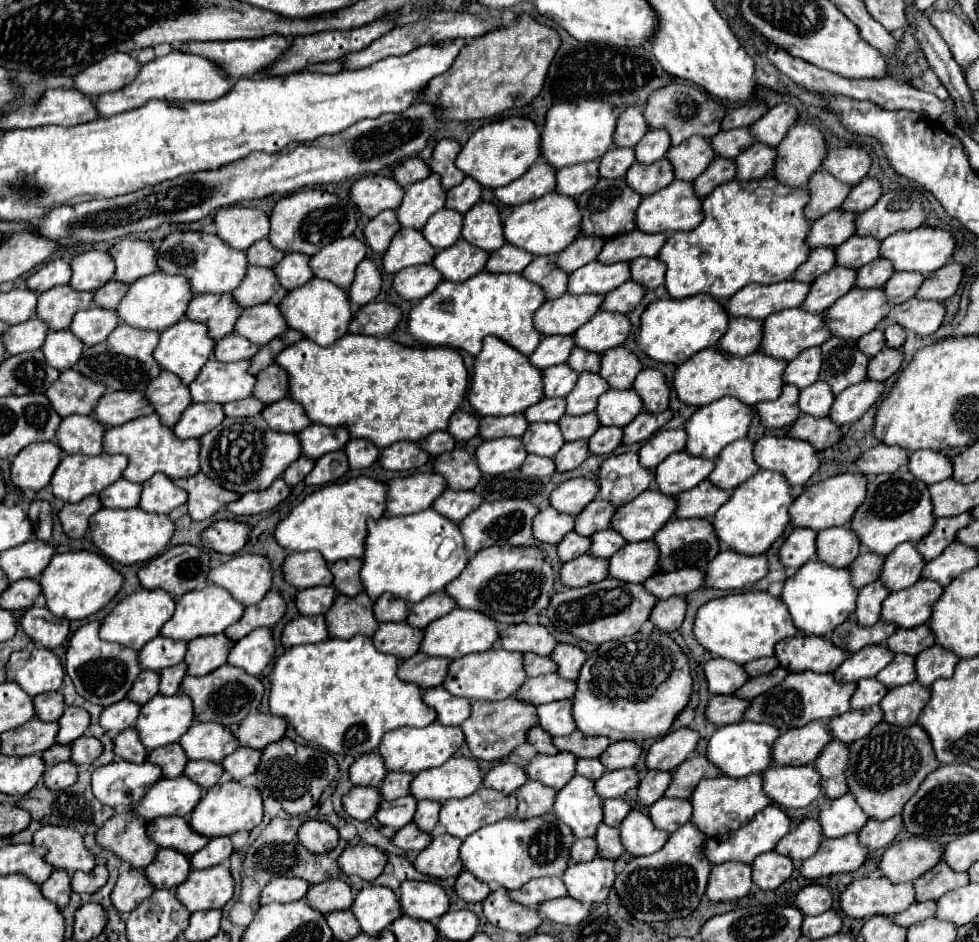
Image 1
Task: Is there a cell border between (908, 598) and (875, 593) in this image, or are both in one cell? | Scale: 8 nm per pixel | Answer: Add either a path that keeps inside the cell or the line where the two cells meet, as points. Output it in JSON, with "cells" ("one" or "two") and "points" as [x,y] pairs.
{"cells":"two","points":[[880,620],[880,612],[882,609],[883,601],[889,596],[890,592]]}

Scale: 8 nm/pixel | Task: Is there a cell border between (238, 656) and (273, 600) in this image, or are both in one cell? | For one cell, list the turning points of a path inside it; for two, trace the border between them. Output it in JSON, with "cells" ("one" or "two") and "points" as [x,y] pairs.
{"cells":"two","points":[[234,642],[243,639],[245,635],[255,631],[255,629],[260,629],[261,627],[271,629]]}

